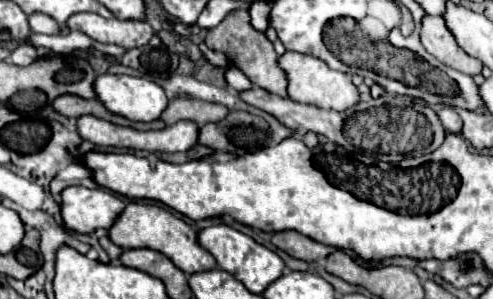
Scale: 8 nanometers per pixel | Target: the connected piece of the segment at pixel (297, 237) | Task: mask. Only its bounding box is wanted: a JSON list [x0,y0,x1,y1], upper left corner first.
[272,230,334,262]

